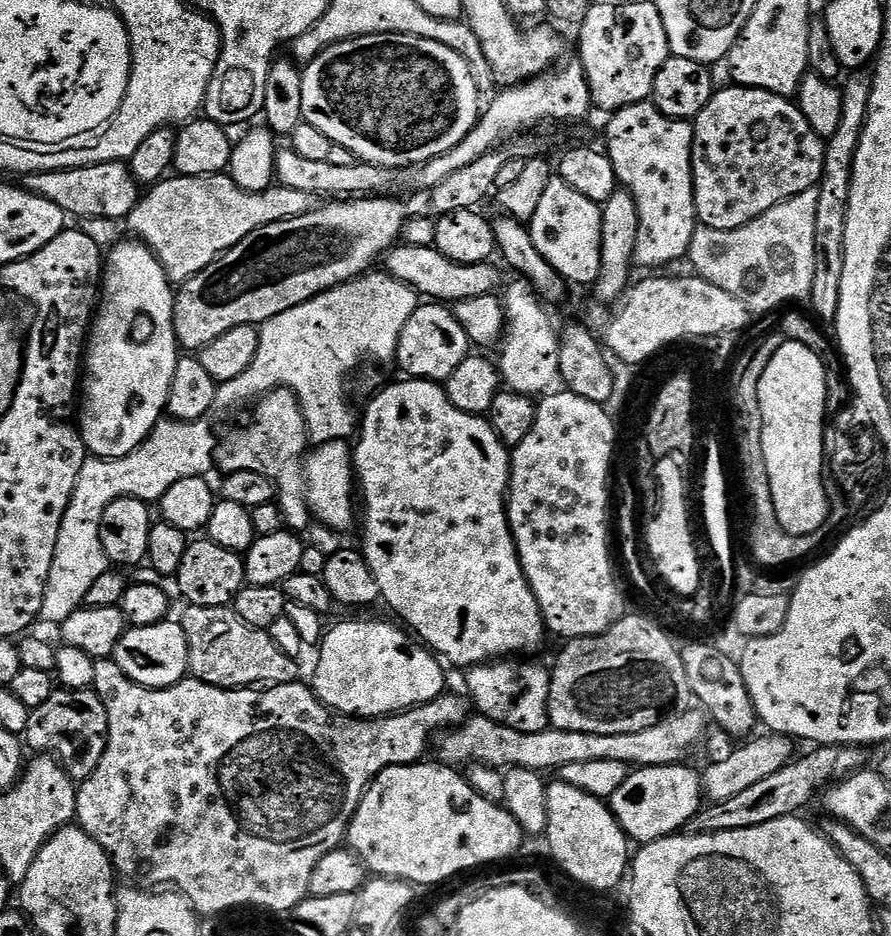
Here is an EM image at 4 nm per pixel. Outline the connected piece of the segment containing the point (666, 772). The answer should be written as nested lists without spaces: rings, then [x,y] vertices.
[[[687,763],[667,764],[666,766],[637,767],[629,771],[626,782],[614,790],[610,797],[610,807],[619,822],[620,828],[629,841],[643,846],[675,836],[684,830],[705,803],[704,781],[699,771],[687,768]]]

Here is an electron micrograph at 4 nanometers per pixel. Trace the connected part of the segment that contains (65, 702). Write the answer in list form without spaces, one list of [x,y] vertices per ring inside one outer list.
[[[61,687],[50,699],[30,711],[30,722],[26,726],[23,739],[36,754],[53,756],[59,760],[68,777],[82,782],[98,770],[98,762],[102,762],[102,754],[108,741],[108,719],[106,706],[97,698],[95,691]]]

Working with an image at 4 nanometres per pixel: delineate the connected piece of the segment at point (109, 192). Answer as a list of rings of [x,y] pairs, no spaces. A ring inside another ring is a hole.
[[[106,162],[105,164],[87,164],[81,168],[35,172],[23,177],[22,186],[27,192],[54,202],[69,217],[77,216],[80,220],[120,220],[123,221],[132,213],[134,206],[142,195],[141,185],[134,178],[131,167],[124,162]]]

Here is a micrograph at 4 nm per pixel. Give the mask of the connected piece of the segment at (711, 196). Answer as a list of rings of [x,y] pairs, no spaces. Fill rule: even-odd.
[[[739,86],[713,91],[710,102],[692,124],[692,185],[697,221],[714,230],[738,230],[766,214],[766,210],[816,188],[824,165],[824,146],[825,141],[810,130],[810,122],[789,97]]]

